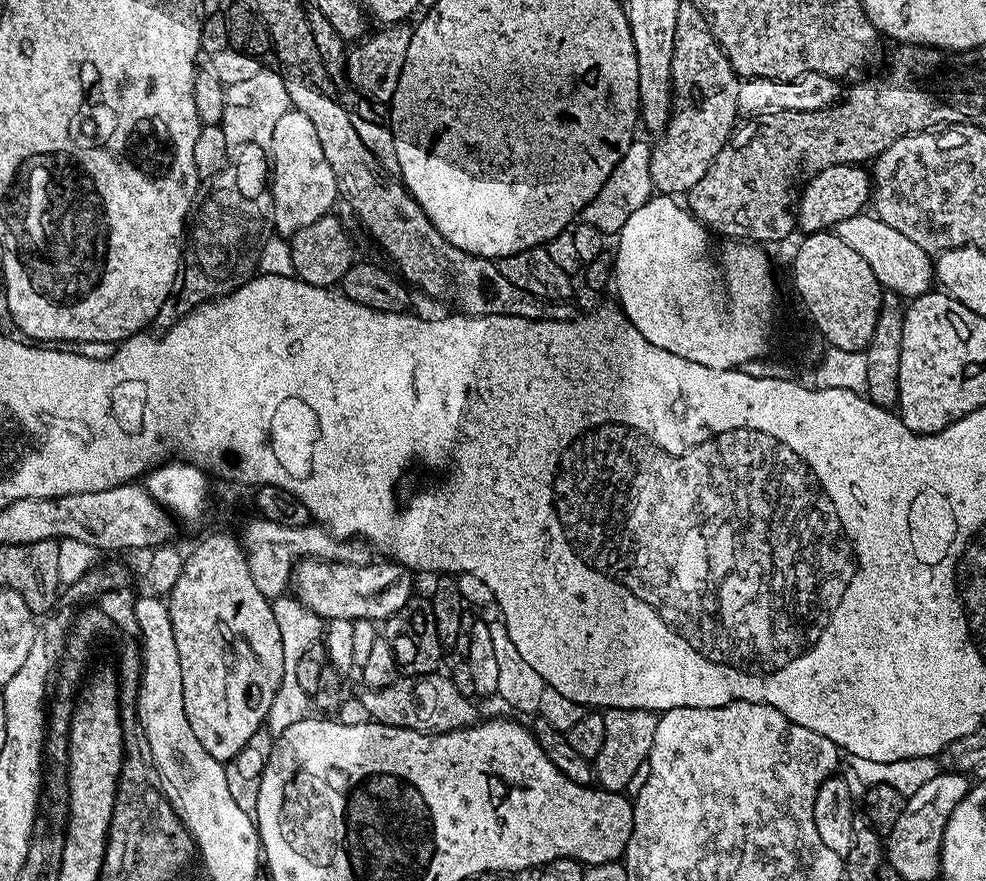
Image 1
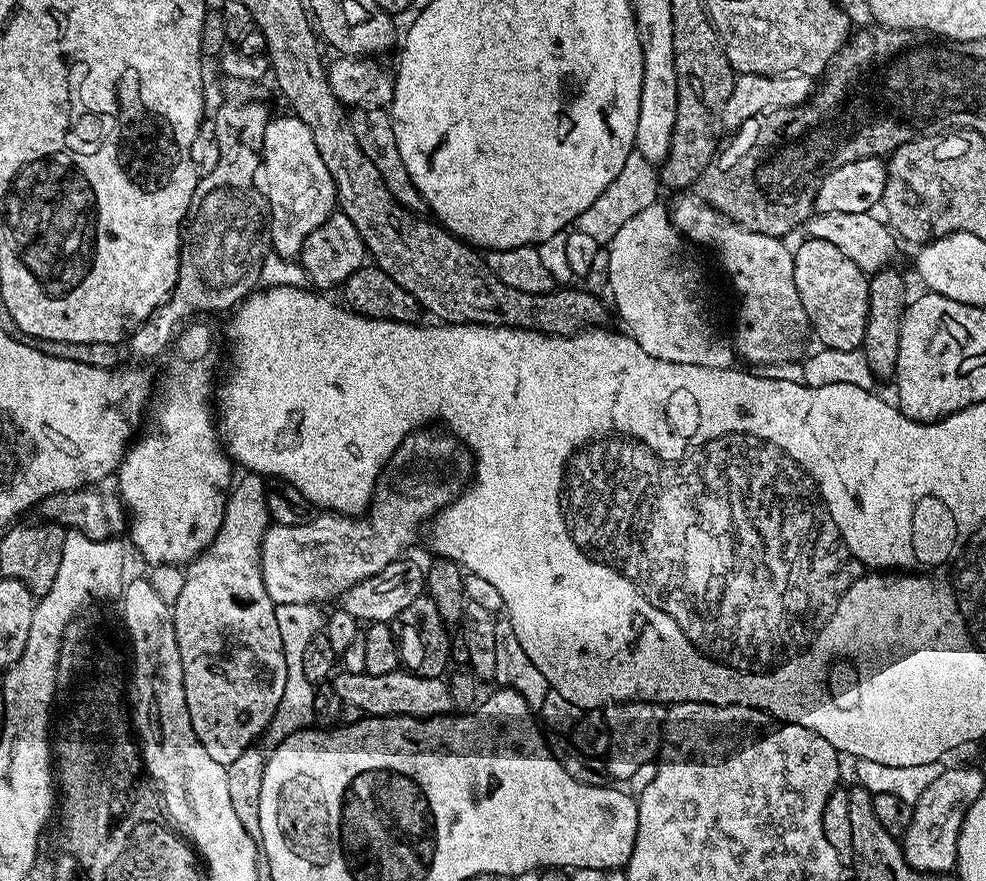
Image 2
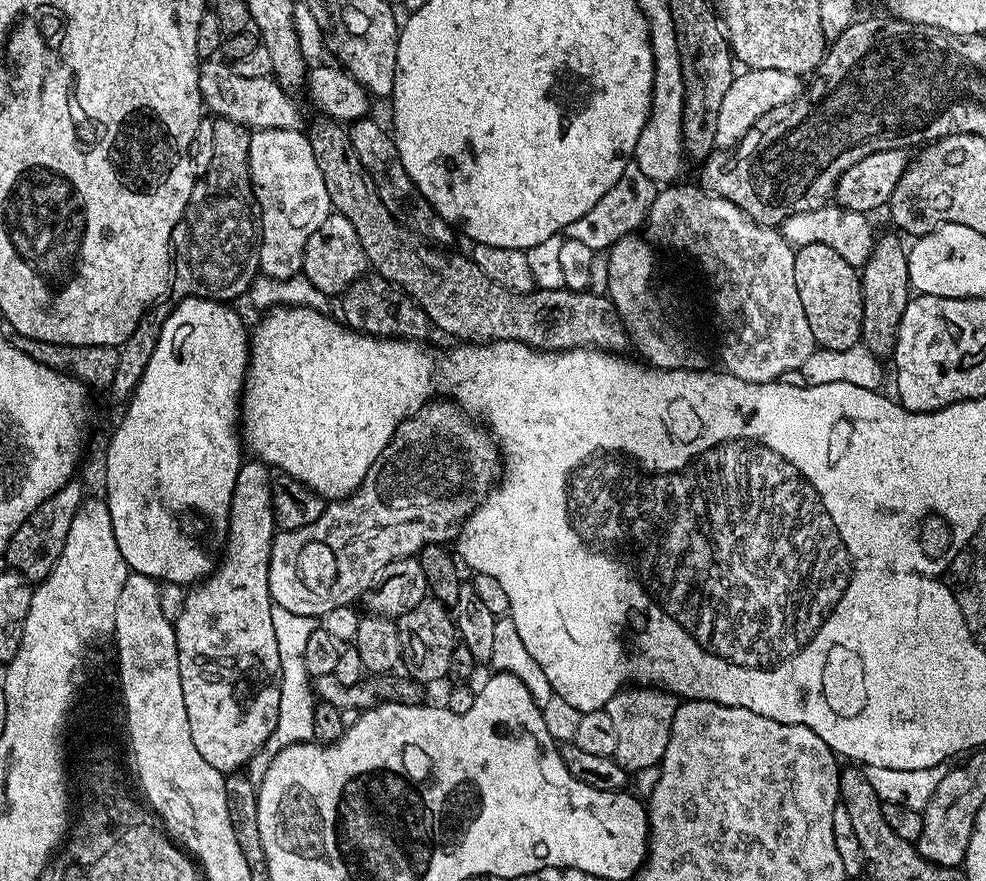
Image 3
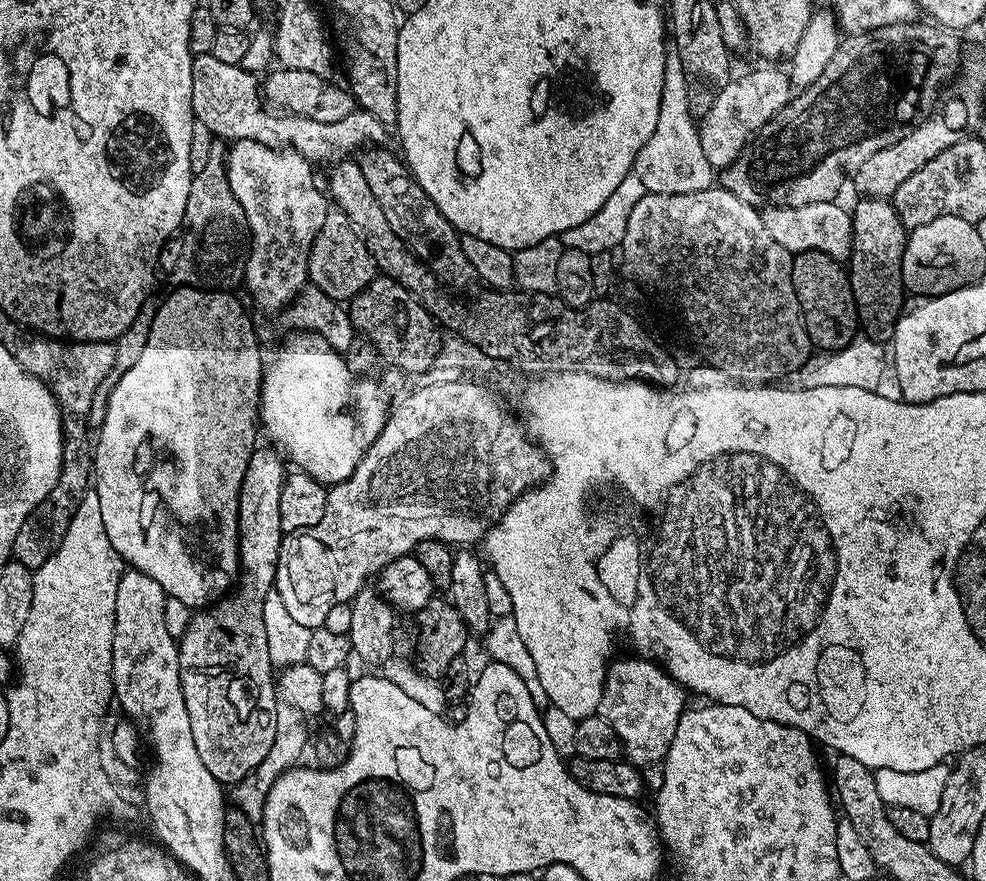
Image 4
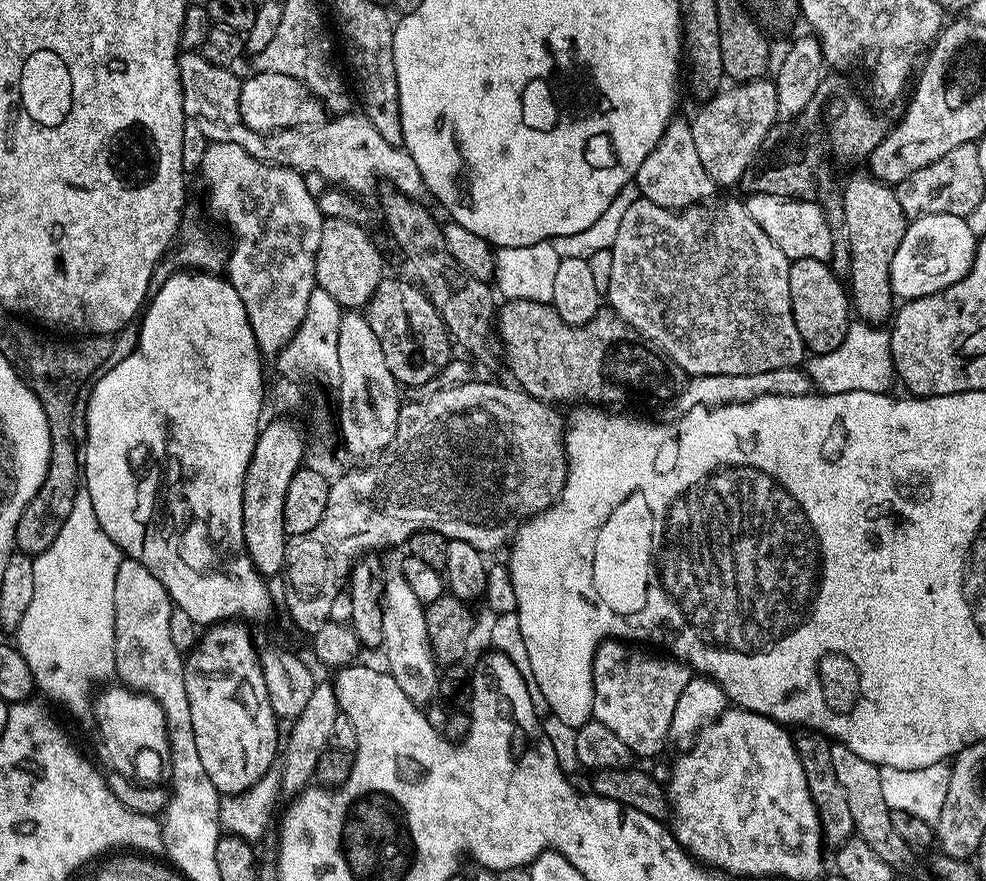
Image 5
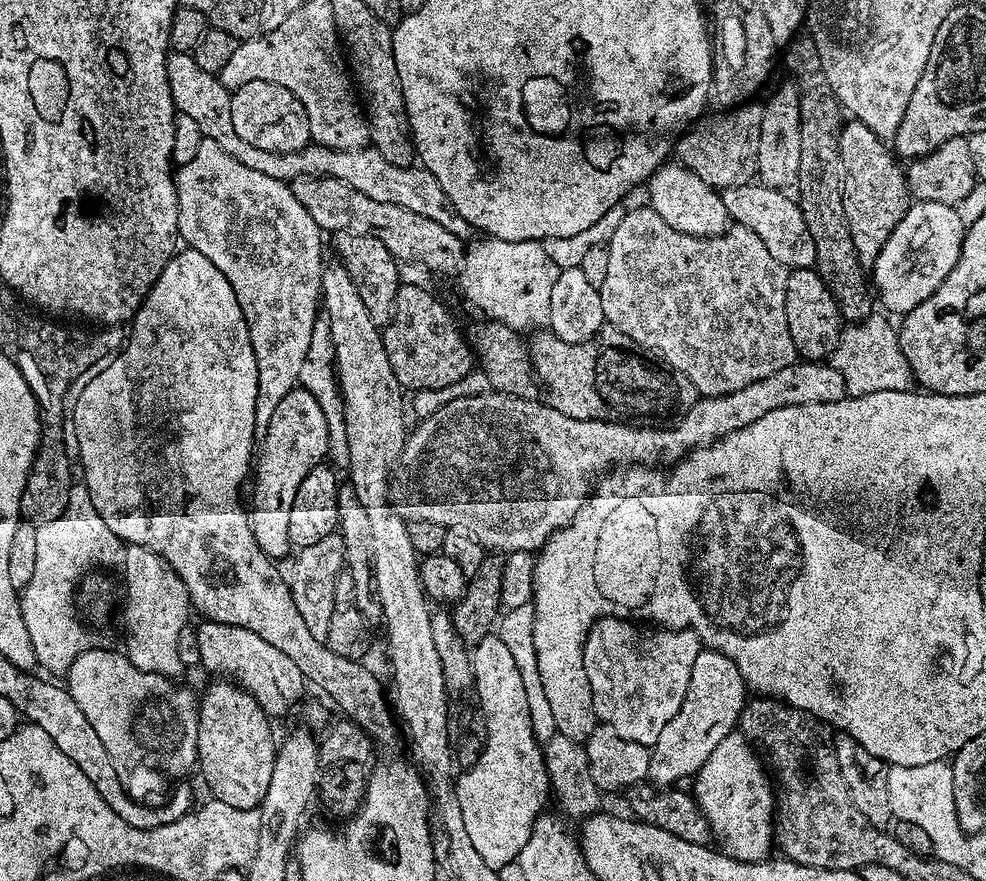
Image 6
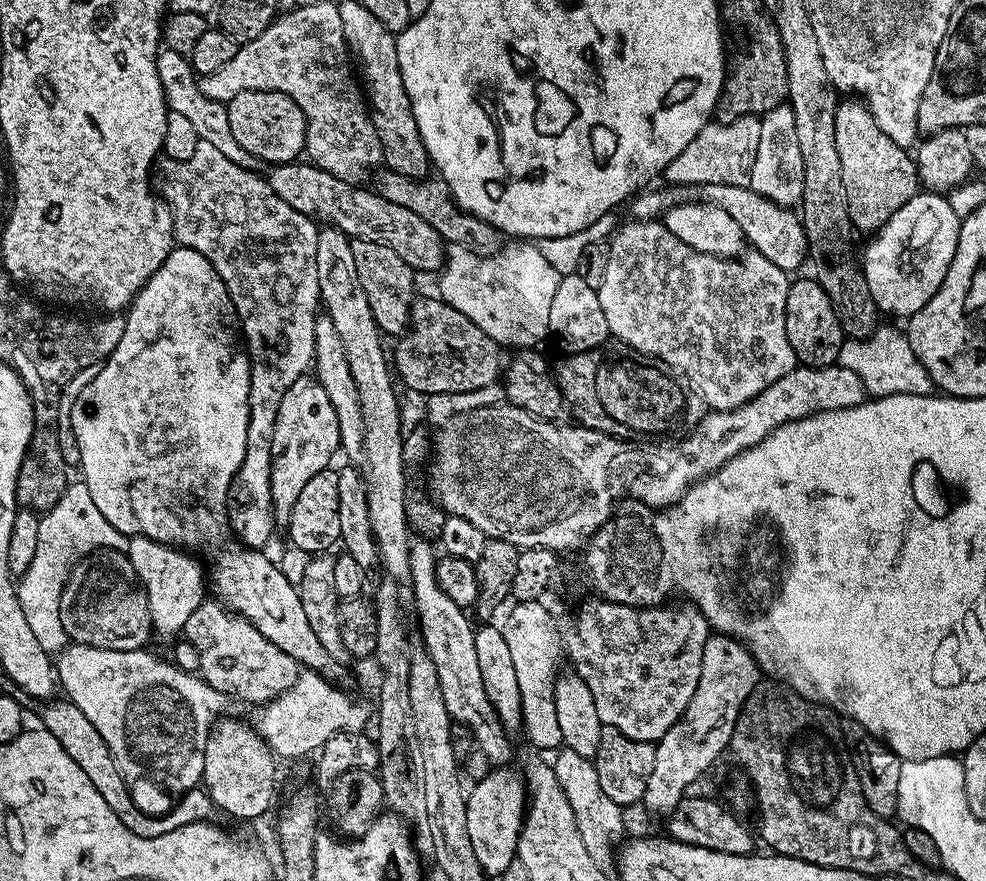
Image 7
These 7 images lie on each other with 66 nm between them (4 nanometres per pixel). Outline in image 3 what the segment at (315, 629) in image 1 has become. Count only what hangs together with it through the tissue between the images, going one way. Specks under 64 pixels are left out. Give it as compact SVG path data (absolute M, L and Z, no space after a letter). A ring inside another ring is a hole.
M273 607L274 634L278 638L278 654L280 655L280 697L278 698L278 722L274 722L274 734L266 738L259 752L252 755L246 765L249 780L259 782L264 779L266 770L270 770L270 762L282 750L295 744L306 744L316 740L314 734L314 710L318 700L314 695L313 685L306 670L306 662L302 662L302 654L306 650L306 638L314 634L317 621L310 616L293 614L290 610Z

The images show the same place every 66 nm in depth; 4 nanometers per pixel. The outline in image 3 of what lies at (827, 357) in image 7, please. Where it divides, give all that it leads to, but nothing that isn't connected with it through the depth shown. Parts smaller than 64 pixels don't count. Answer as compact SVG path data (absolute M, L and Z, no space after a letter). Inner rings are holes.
M811 244L796 248L794 258L794 283L798 286L798 298L802 298L802 310L806 310L806 322L810 322L817 345L826 350L850 350L861 343L862 286L857 268L850 266L842 254L830 250L830 246Z

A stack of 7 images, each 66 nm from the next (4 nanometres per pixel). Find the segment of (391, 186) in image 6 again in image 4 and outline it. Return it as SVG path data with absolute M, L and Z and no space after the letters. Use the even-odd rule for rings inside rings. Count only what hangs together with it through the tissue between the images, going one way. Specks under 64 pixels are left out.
M211 54L206 56L193 56L192 58L192 115L195 123L206 126L211 130L213 137L224 142L238 140L253 140L259 144L265 144L271 148L291 148L293 152L302 154L313 165L331 166L353 154L359 153L365 146L376 146L386 132L385 125L374 118L369 112L355 111L349 117L342 118L342 122L314 122L305 116L293 116L291 114L277 114L275 111L267 112L260 105L262 101L262 88L257 77L251 72L242 70L239 64L218 62Z

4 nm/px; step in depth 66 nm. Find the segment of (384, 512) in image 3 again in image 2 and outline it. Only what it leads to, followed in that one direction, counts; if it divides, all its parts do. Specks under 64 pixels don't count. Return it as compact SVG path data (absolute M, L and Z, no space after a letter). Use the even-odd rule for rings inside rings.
M432 430L411 432L397 446L388 460L386 474L381 475L377 480L376 491L372 493L372 502L363 514L358 516L316 514L310 522L302 526L272 524L264 531L260 547L260 569L266 594L270 594L273 604L300 602L319 605L320 600L330 600L334 596L343 597L344 591L350 586L386 570L386 566L401 559L407 553L404 551L415 542L420 527L422 532L429 521L460 495L462 491L460 459L466 456L465 449L461 441L447 431L428 431Z

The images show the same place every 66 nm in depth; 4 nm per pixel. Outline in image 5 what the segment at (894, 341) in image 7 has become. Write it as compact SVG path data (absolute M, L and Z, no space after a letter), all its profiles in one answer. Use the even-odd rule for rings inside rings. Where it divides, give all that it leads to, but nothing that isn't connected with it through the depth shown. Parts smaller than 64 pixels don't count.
M867 322L849 323L846 338L842 338L837 348L821 356L812 354L807 357L806 371L811 383L824 394L887 393L896 376L896 367L892 365L892 337L889 329Z

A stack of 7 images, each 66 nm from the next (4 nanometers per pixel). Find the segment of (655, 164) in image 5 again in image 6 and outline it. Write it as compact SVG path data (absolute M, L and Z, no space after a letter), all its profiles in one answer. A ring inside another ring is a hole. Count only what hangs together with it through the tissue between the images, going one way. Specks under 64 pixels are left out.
M665 162L646 181L647 203L666 222L682 234L691 236L723 236L730 227L730 217L720 192L698 178L689 168L676 162Z

